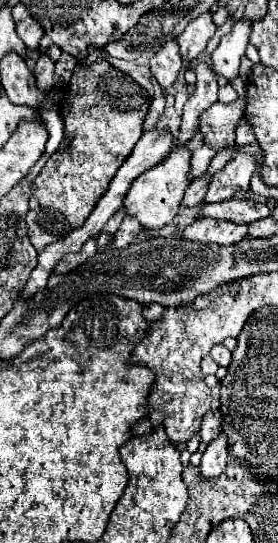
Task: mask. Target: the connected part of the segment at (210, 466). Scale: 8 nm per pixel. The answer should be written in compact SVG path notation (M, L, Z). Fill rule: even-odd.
M220 434L214 442L208 444L206 452L202 454L200 462L200 472L204 478L218 478L222 470L226 468L226 458L228 458L228 442L226 434Z

